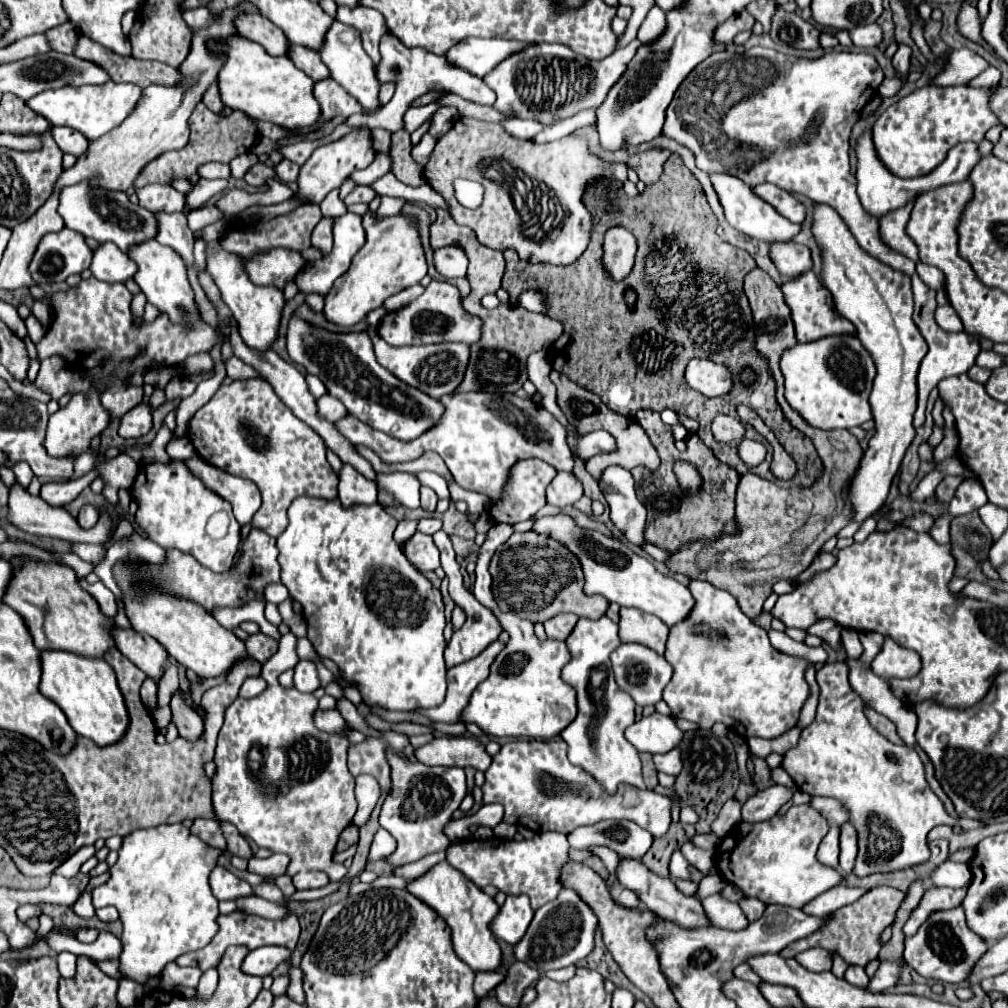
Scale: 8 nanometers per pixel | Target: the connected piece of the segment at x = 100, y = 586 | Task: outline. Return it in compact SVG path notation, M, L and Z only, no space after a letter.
M82 581L82 587L86 589L86 591L90 591L94 597L96 597L96 601L98 601L98 605L100 605L100 609L102 609L102 613L106 613L108 617L114 617L116 615L116 601L114 601L114 593L104 585L104 583L94 583L94 585L88 585L86 581Z

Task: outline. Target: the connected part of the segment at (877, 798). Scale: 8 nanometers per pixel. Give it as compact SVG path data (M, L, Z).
M846 661L826 663L816 673L816 681L820 685L816 719L802 731L798 745L782 755L782 769L794 779L800 791L808 795L832 797L846 807L850 817L848 823L854 825L858 833L858 855L852 869L856 877L904 871L930 859L926 841L928 831L940 823L954 823L954 819L946 813L942 801L934 795L928 781L924 779L924 765L916 751L910 747L894 745L868 723L864 715L864 701L850 689L848 673L850 669L846 669Z

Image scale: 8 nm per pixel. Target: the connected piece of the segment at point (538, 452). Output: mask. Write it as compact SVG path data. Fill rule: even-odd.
M474 391L452 393L440 397L440 401L444 405L442 417L414 441L392 439L382 431L370 429L352 413L346 413L342 419L334 421L334 425L344 437L348 437L348 441L352 441L354 445L370 447L388 465L414 461L426 451L436 451L462 489L484 493L490 499L502 497L502 489L510 479L510 469L522 459L540 457L554 465L558 471L572 471L574 459L568 445L566 429L536 401L520 399L510 393L490 395Z

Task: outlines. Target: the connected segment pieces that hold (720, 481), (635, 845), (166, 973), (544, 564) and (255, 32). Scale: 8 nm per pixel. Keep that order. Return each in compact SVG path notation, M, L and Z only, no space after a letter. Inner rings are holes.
M690 435L688 451L680 455L694 463L702 475L702 489L694 495L682 493L676 477L672 473L672 461L662 457L662 463L656 471L648 471L644 467L632 469L632 477L636 481L636 495L648 509L648 523L646 523L646 541L666 549L666 551L676 551L686 545L688 541L710 541L718 539L722 535L732 535L738 529L736 523L736 485L740 481L738 471L714 457L714 451L704 445L704 441L698 435Z
M600 821L598 825L582 825L568 835L572 849L604 845L620 857L642 857L652 841L654 837L640 825L634 825L634 821Z
M175 962L168 963L161 973L160 989L172 991L172 985L198 987L202 971L194 967L178 967Z
M536 531L512 533L512 537L502 545L502 549L492 557L490 563L492 575L492 593L504 613L528 613L520 615L532 623L544 623L558 613L574 613L578 617L598 619L608 609L608 599L588 599L582 585L582 569L576 559L564 545Z
M240 15L236 19L236 25L238 25L238 33L242 33L242 37L248 37L250 41L260 43L270 55L288 57L290 41L266 17L260 17L260 15Z

